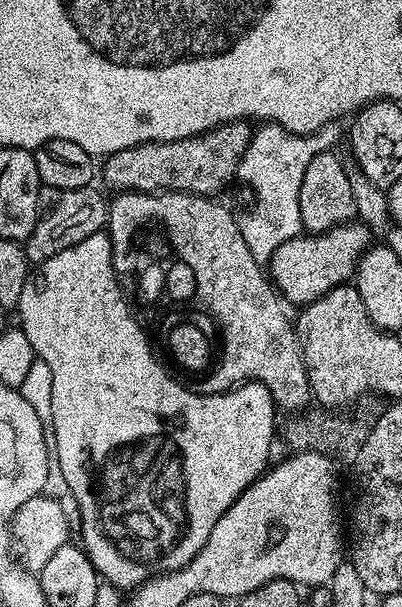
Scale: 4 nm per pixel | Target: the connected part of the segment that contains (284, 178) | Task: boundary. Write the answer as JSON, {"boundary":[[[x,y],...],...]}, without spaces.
{"boundary":[[[263,124],[254,131],[249,148],[245,148],[245,156],[239,161],[238,181],[244,182],[255,193],[259,203],[252,210],[238,215],[241,236],[245,236],[245,244],[249,244],[249,252],[253,252],[253,260],[260,264],[270,263],[273,252],[285,244],[285,240],[296,238],[304,233],[301,220],[301,208],[298,197],[301,193],[301,182],[305,170],[313,156],[323,151],[330,151],[339,138],[338,125],[322,126],[314,134],[291,134],[285,128],[274,124]]]}

